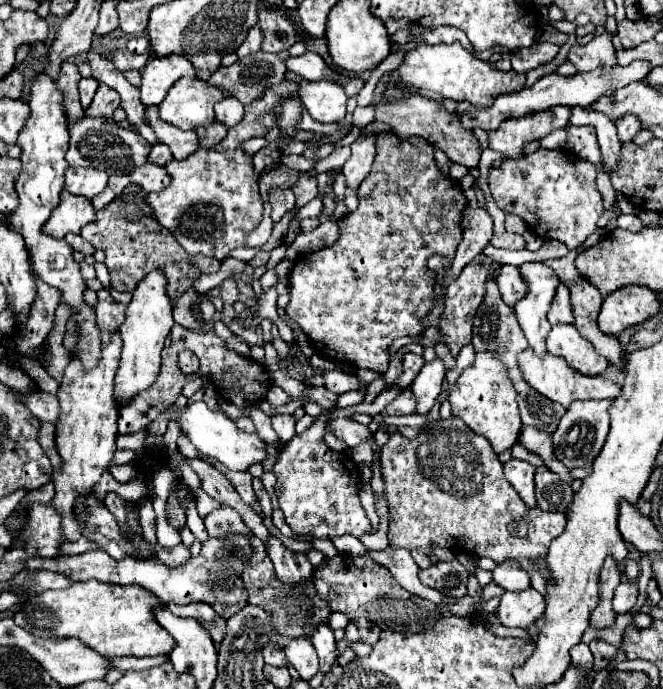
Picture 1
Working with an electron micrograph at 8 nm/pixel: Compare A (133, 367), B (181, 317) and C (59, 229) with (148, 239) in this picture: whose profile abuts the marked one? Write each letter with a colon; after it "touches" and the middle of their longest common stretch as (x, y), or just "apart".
A: touches (165, 280)
B: touches (183, 293)
C: touches (92, 221)

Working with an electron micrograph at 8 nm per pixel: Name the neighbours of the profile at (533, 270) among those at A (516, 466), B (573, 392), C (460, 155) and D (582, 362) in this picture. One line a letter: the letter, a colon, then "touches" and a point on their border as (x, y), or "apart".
A: apart
B: touches (536, 353)
C: apart
D: touches (546, 338)

